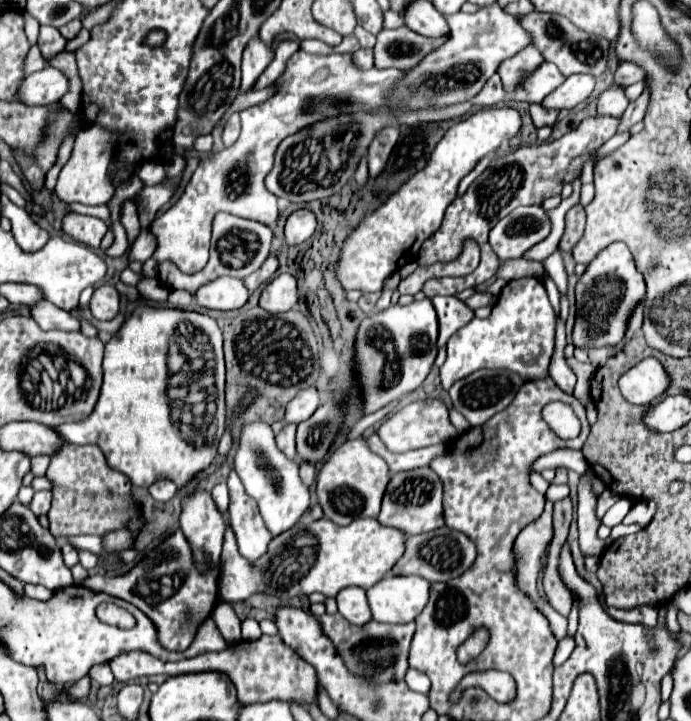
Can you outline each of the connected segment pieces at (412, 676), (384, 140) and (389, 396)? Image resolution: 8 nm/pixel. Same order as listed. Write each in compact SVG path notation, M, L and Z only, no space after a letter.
M410 668L406 672L406 684L408 684L410 690L420 692L420 694L428 694L428 690L430 690L430 680L426 678L426 674L422 674L422 672L414 670L414 668Z
M386 126L386 130L380 130L378 138L374 138L374 142L370 144L368 168L370 168L370 176L372 178L378 178L384 172L386 162L388 162L392 150L396 146L398 136L400 136L398 126Z
M428 298L408 306L390 306L360 324L356 334L356 366L364 386L364 414L376 412L388 402L416 390L424 382L436 358L436 338L438 318Z

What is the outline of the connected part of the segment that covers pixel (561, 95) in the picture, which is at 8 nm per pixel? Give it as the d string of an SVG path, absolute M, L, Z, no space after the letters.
M572 74L566 78L566 82L556 88L552 94L548 94L544 98L544 106L546 108L556 108L556 110L564 110L564 108L574 108L576 104L584 102L594 90L594 76L590 74Z

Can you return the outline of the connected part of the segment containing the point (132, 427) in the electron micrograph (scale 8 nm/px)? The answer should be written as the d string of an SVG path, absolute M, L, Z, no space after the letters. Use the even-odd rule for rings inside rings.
M138 306L122 324L122 328L112 336L104 350L104 384L100 398L92 414L74 424L56 426L58 434L70 444L96 444L110 468L126 474L132 486L150 488L154 482L166 478L172 480L178 490L184 490L196 474L206 470L218 448L218 440L224 434L226 426L226 368L222 352L222 332L214 318L198 312L182 312L174 308L152 308ZM180 322L190 322L198 330L204 330L212 344L214 352L215 387L216 387L216 436L214 442L202 448L194 448L180 438L178 428L170 418L170 400L166 394L168 388L168 346L170 338L176 334Z

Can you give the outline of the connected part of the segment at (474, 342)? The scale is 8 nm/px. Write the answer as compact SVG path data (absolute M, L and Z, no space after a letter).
M534 276L510 280L502 288L498 302L492 308L492 314L486 320L474 318L448 340L448 358L446 358L444 366L440 368L442 386L450 388L454 384L454 380L464 378L466 374L472 374L478 368L504 368L514 374L520 374L524 380L544 380L548 376L548 364L550 364L555 347L555 326L555 313L542 280L534 278Z

